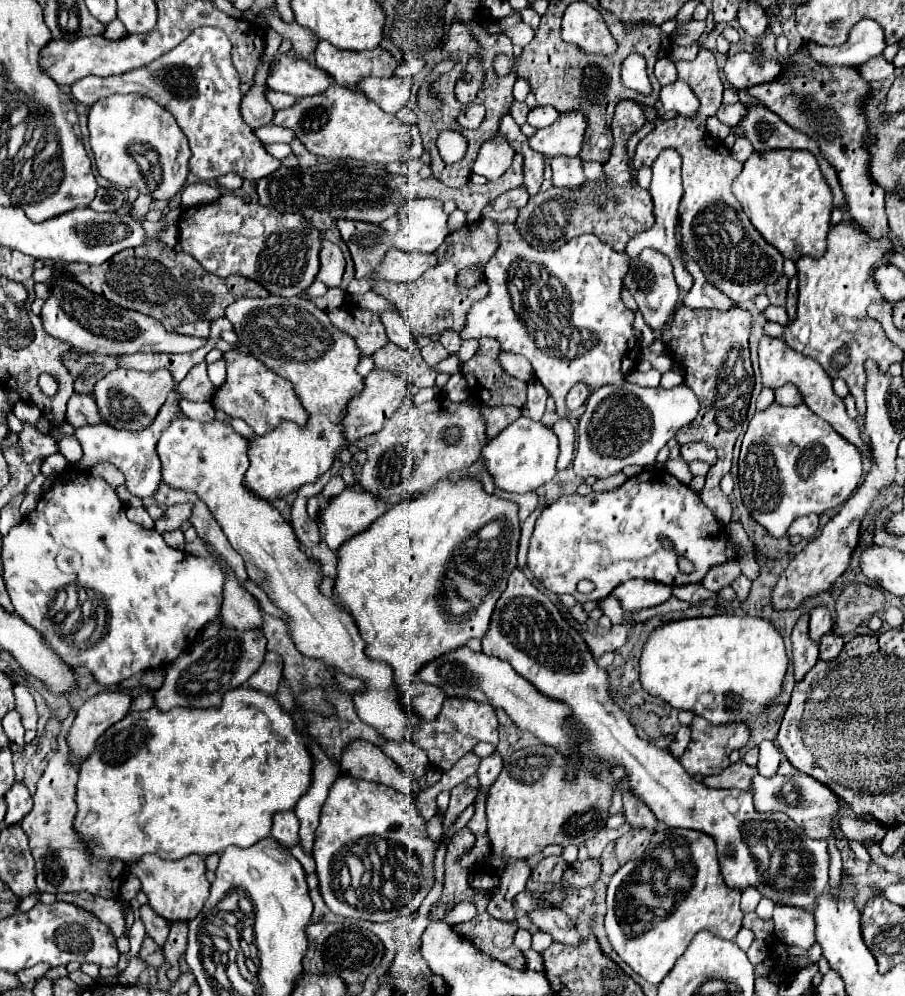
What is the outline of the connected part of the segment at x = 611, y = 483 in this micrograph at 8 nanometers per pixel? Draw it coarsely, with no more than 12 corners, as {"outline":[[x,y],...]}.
{"outline":[[623,472],[597,480],[595,492],[611,492],[619,488],[627,476]]}

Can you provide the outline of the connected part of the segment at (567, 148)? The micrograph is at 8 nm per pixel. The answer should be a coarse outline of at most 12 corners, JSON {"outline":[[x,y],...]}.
{"outline":[[563,112],[529,138],[547,158],[579,156],[587,116]]}

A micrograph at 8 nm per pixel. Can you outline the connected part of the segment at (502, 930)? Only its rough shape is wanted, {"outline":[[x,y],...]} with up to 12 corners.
{"outline":[[489,914],[457,924],[457,932],[511,968],[525,968],[513,944],[517,922]]}

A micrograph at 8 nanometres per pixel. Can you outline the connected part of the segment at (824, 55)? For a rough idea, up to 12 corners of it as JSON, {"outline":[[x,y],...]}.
{"outline":[[871,18],[851,28],[839,48],[809,42],[825,66],[861,66],[883,54],[883,28]]}

